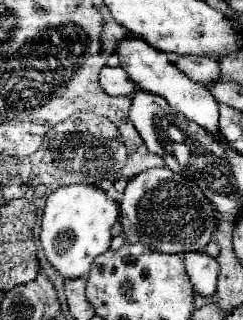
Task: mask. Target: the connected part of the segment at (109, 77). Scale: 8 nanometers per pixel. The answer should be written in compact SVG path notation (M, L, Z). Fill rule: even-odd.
M106 66L100 70L100 86L104 92L108 92L108 96L130 96L136 88L136 84L132 84L132 78L120 66Z

